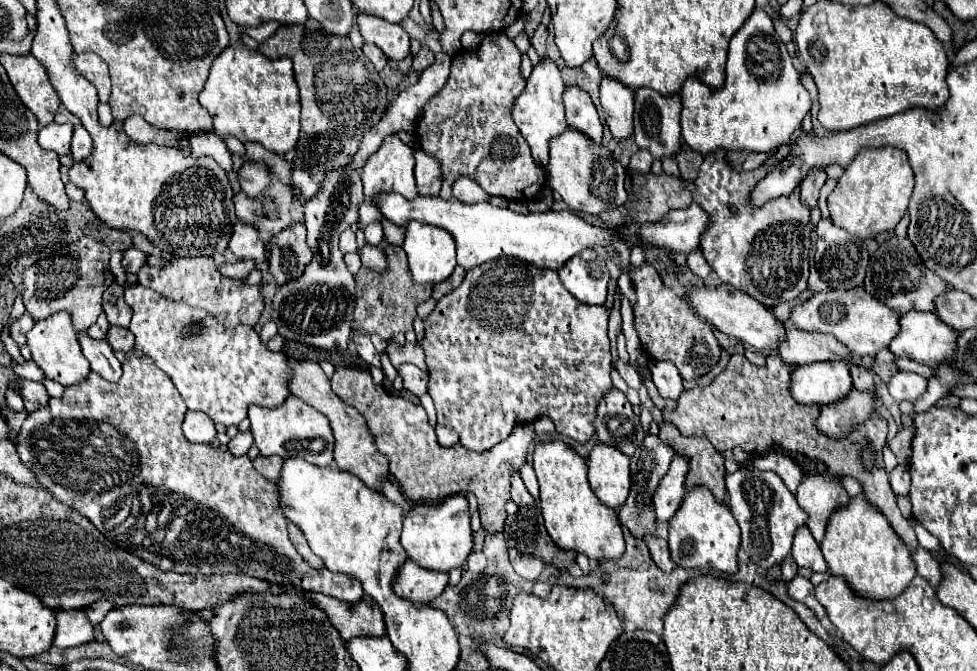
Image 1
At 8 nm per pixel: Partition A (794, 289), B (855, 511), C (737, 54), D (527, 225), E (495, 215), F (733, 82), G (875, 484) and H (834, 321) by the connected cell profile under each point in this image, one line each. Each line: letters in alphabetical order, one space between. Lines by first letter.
A
B
C F
D E
G
H

